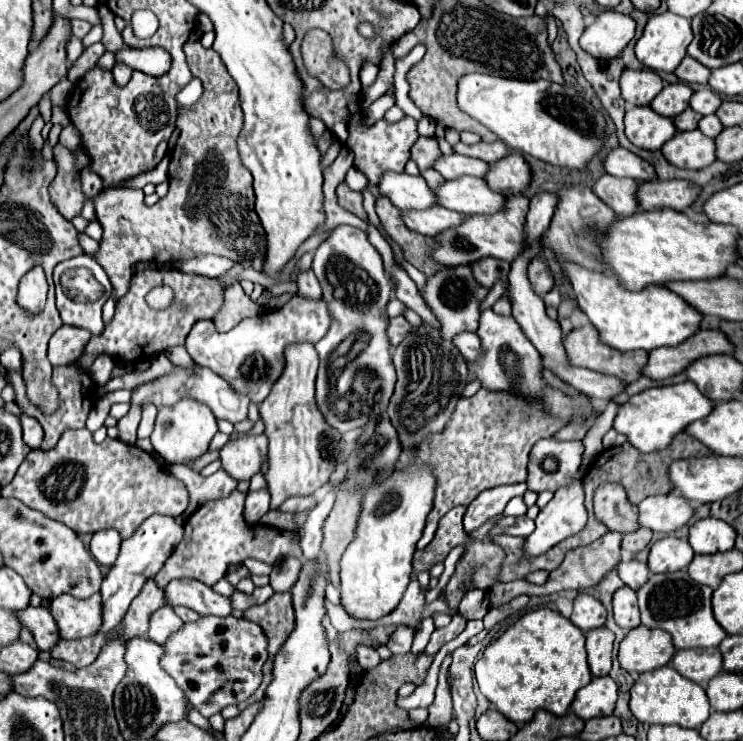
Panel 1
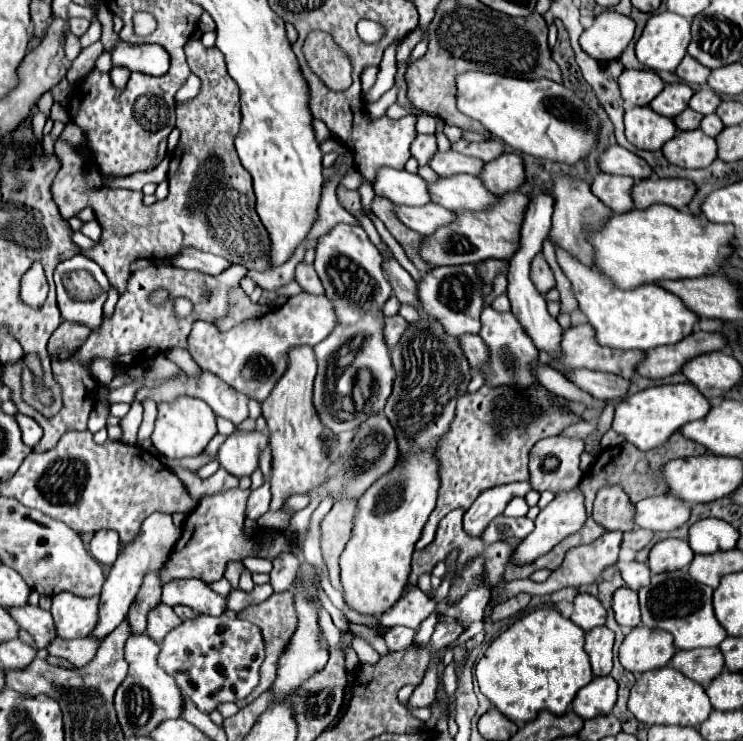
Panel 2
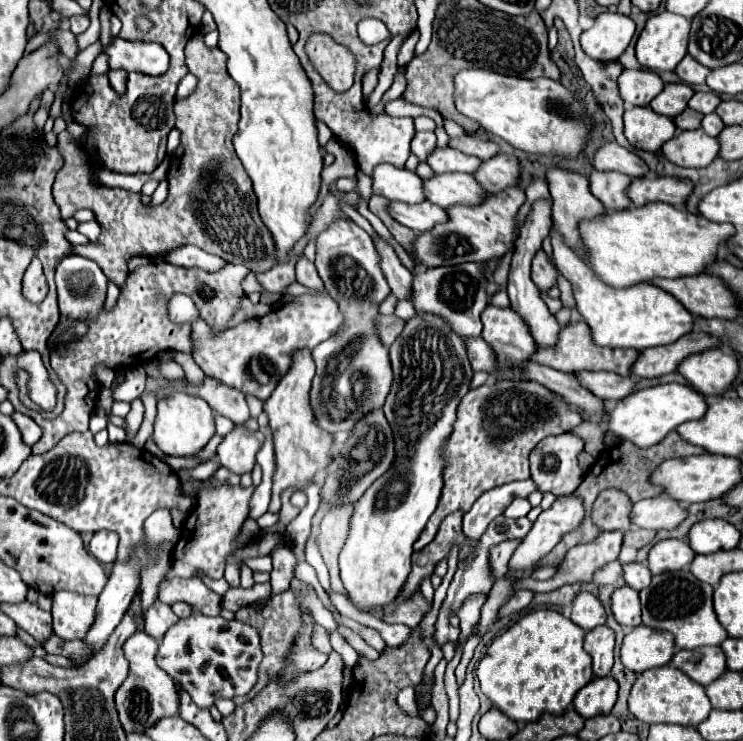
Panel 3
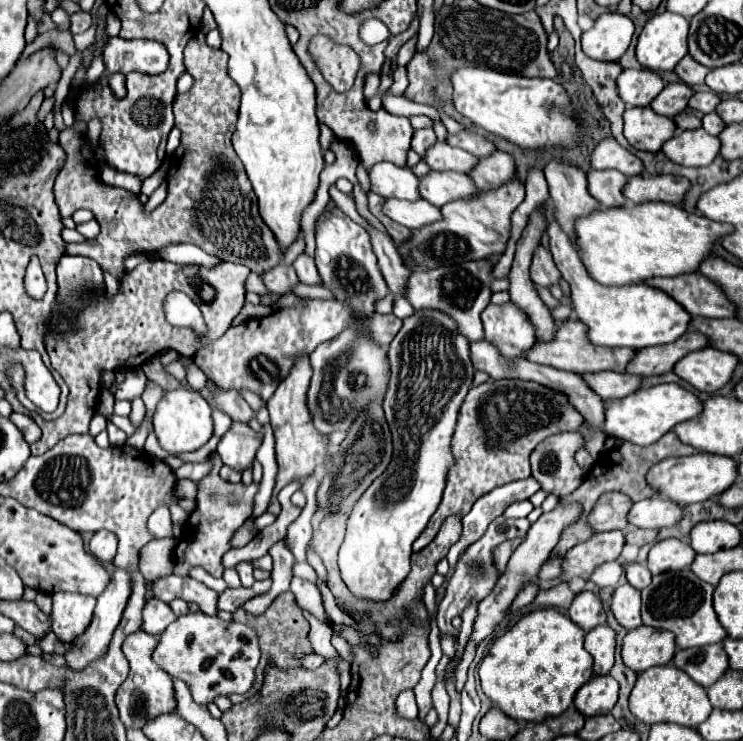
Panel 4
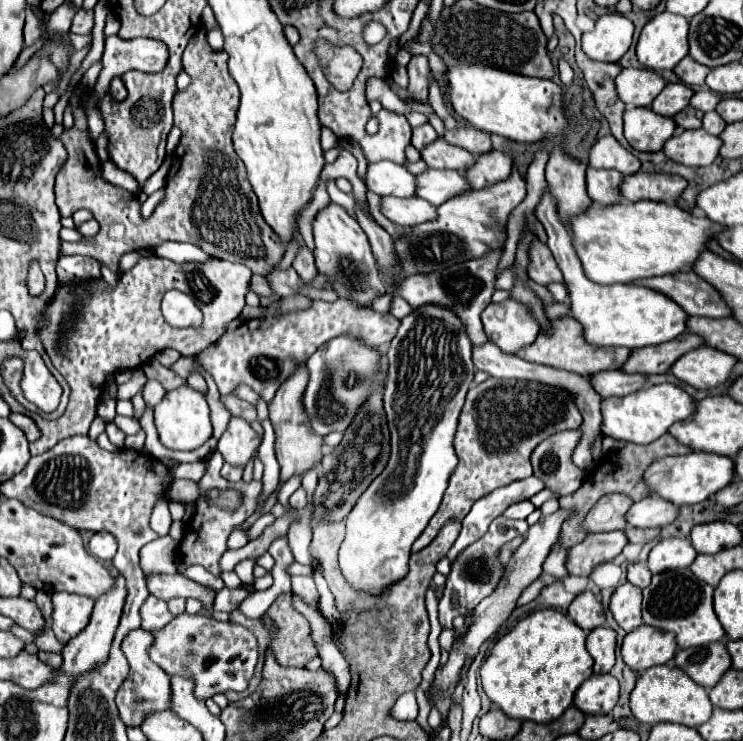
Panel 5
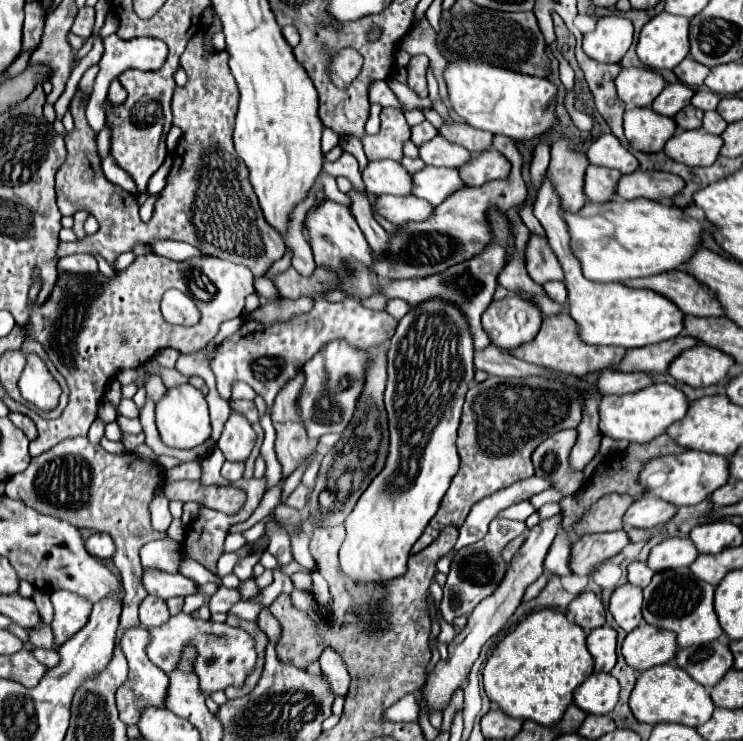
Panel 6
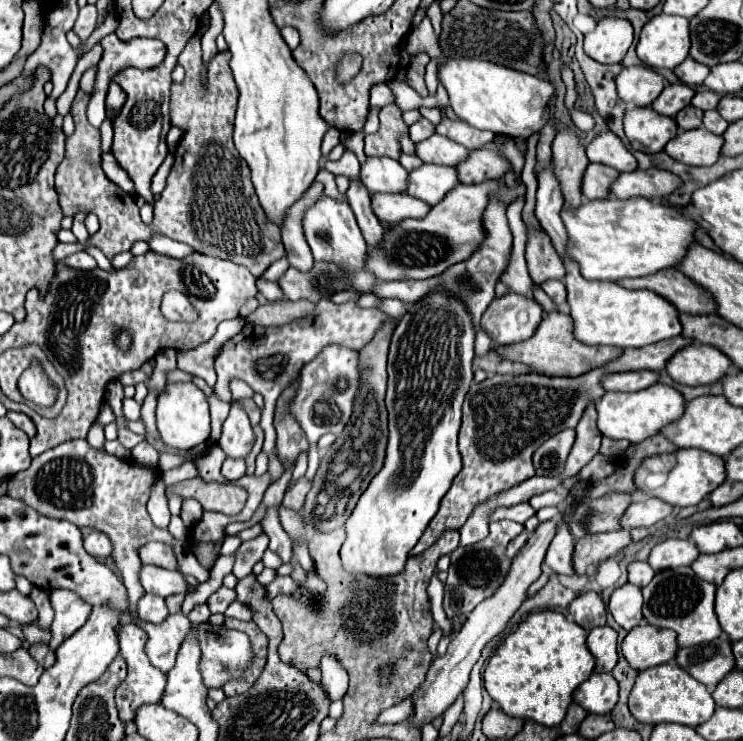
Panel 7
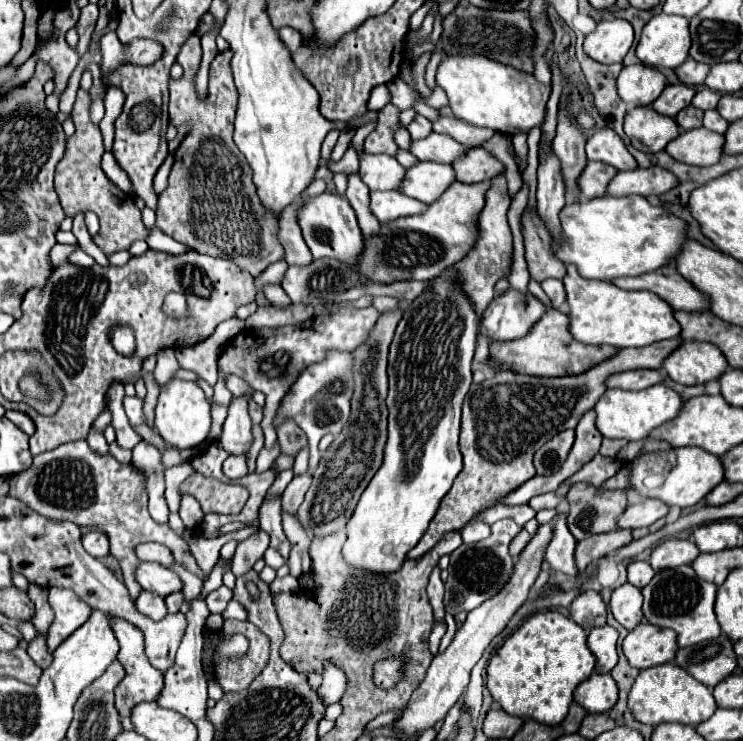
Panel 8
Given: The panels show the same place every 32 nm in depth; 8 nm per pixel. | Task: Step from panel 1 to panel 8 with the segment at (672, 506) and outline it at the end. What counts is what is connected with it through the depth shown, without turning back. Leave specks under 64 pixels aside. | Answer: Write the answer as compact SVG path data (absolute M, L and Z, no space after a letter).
M640 500L636 504L630 504L622 516L618 518L618 528L640 528L640 526L650 526L654 524L658 518L668 514L668 506L662 504L660 500Z

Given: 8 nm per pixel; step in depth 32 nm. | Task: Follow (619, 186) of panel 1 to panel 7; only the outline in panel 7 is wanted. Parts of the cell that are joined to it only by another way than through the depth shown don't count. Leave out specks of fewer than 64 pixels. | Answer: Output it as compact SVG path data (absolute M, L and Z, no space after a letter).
M588 164L584 176L582 176L582 194L588 200L598 200L608 196L610 184L616 180L620 172L616 168L608 168L604 164Z

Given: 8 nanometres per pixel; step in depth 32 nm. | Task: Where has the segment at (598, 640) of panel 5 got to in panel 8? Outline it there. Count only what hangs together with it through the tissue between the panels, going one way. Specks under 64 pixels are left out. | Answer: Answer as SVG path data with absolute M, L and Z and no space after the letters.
M608 624L590 630L588 648L596 656L596 672L598 674L608 674L616 666L616 662L618 662L616 640L618 640L618 630Z

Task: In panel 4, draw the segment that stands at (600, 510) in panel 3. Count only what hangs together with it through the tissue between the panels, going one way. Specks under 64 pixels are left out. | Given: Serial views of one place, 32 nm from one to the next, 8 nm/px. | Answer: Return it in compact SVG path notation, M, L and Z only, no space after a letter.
M606 492L598 498L592 512L588 514L588 524L594 532L608 532L608 530L626 530L628 520L626 514L632 506L632 500L620 492Z

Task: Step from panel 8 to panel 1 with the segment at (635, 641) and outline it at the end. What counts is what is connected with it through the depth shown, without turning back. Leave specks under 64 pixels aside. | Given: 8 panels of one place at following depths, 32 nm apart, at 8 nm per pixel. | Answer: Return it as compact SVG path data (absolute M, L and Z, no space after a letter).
M638 626L626 634L626 638L620 642L618 660L624 670L630 674L648 672L662 668L670 662L676 648L672 644L672 636L664 630L650 630L644 626Z

